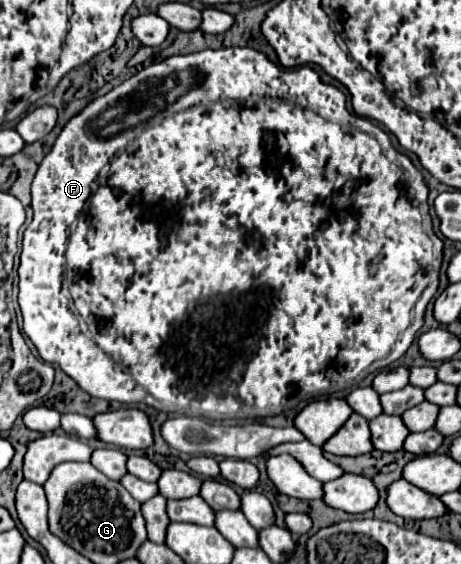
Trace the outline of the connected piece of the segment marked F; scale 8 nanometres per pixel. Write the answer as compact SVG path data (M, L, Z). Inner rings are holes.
M226 47L152 63L104 97L86 105L66 123L32 181L34 217L22 241L18 303L24 317L22 329L38 349L38 355L46 363L58 365L92 397L120 403L146 403L164 413L218 421L260 419L296 409L308 401L352 387L356 377L368 369L374 373L400 359L424 323L426 305L436 295L442 241L432 235L430 221L424 221L430 217L426 203L428 187L420 171L406 155L394 151L388 135L380 127L364 117L352 115L344 103L346 97L334 85L322 83L310 67L286 71L260 51ZM136 91L144 91L144 109L150 109L140 123L126 119L134 111L126 95ZM408 187L420 205L410 197ZM158 207L164 207L162 213L154 211Z

